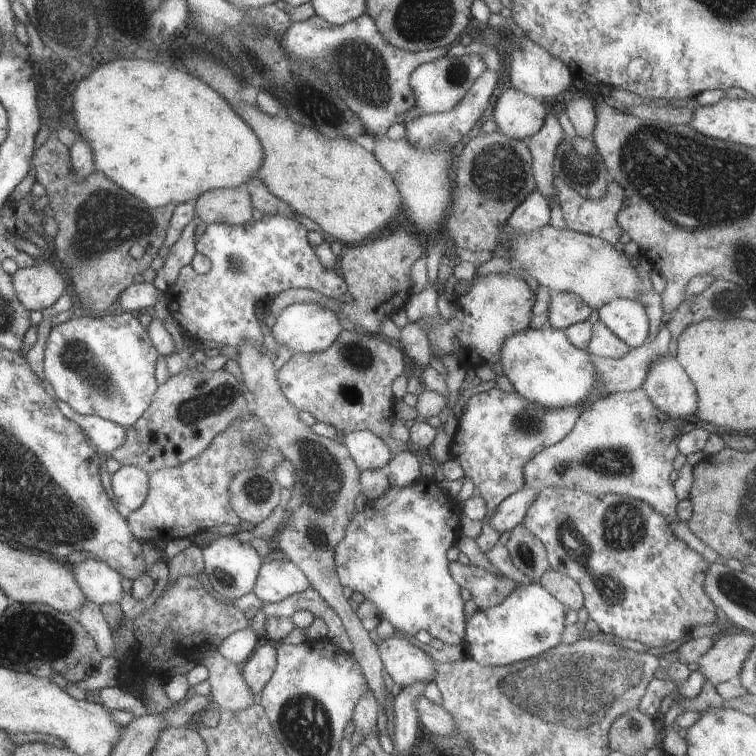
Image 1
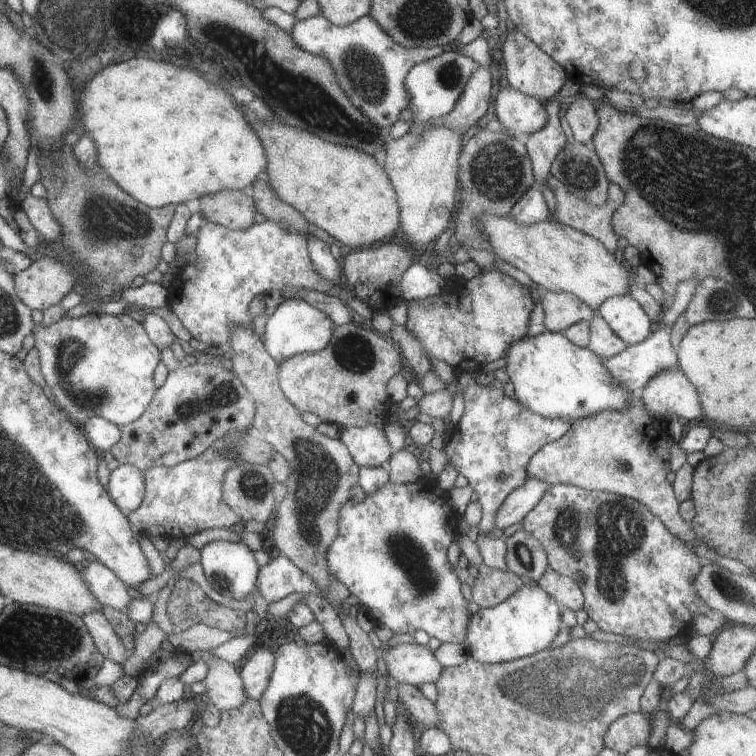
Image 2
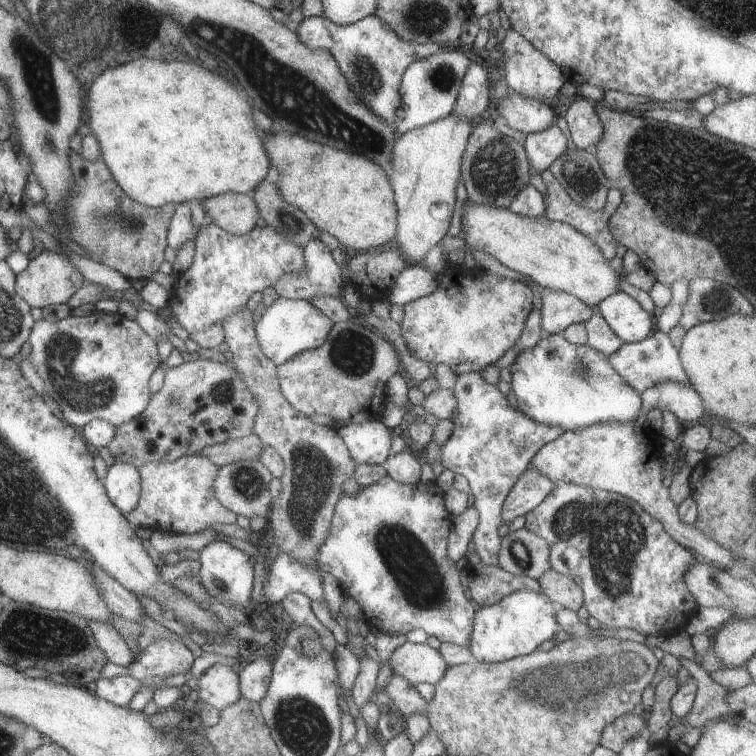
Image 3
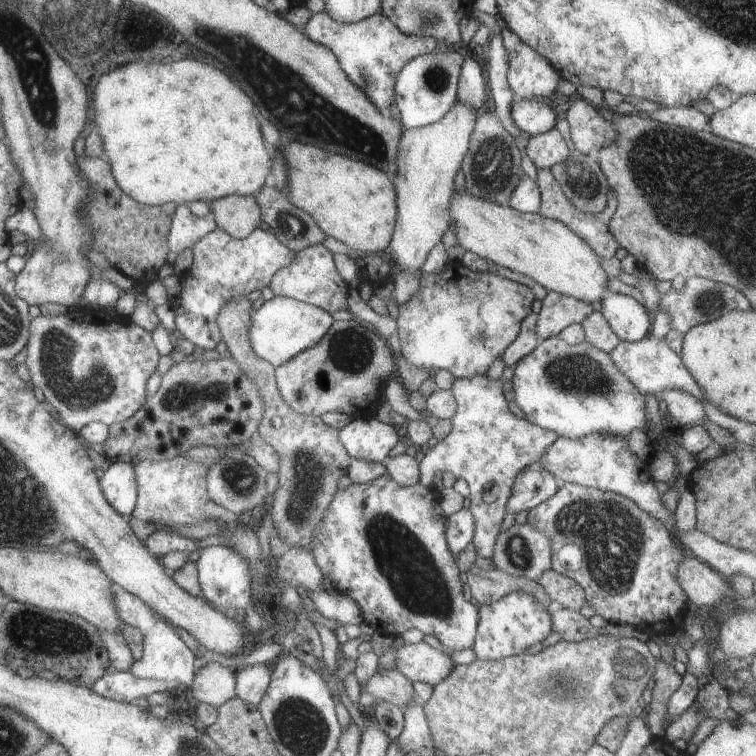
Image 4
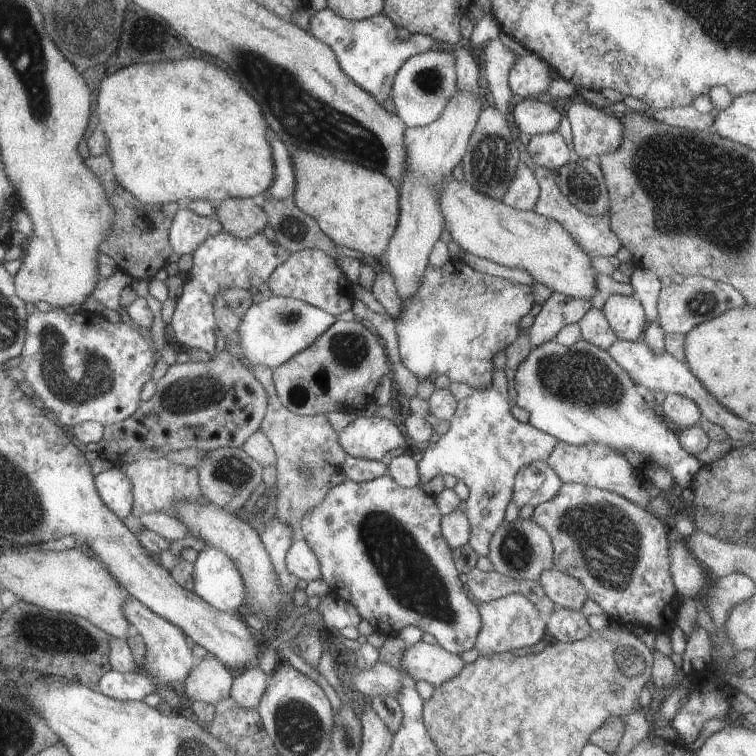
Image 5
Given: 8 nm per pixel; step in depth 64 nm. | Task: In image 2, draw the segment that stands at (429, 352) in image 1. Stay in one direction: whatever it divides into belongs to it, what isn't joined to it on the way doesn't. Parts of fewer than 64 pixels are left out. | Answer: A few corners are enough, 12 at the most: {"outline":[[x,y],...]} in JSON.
{"outline":[[391,326],[389,336],[421,378],[433,364],[415,334]]}

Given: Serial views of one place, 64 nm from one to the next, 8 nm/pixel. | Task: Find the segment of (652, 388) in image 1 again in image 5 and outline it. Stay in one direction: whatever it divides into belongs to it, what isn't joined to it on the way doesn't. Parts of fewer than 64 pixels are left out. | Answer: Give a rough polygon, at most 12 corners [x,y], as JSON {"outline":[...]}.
{"outline":[[679,394],[665,396],[657,414],[685,430],[701,420],[699,408]]}

